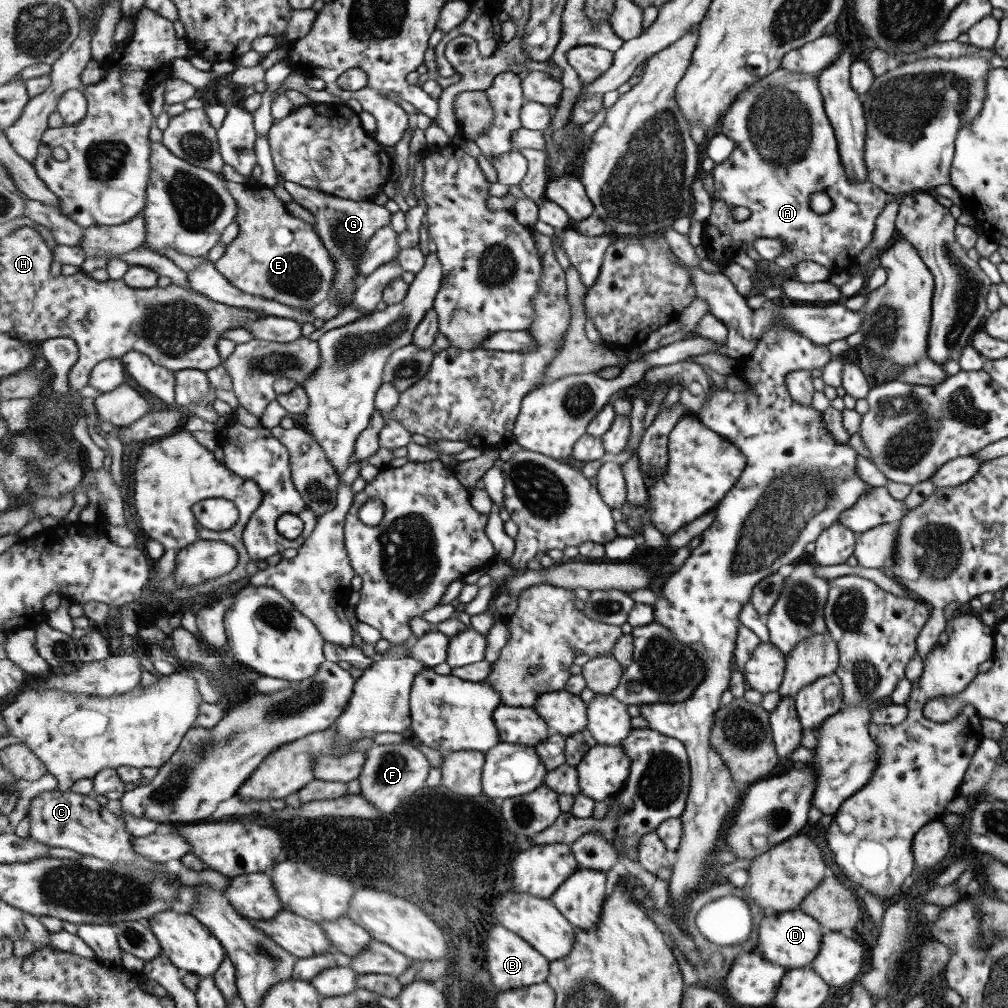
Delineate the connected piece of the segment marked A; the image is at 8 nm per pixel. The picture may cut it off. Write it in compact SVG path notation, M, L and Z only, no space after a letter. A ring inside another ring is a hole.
M777 68L773 73L763 77L757 82L753 82L752 86L742 90L741 98L737 98L737 102L733 101L733 106L729 106L728 112L725 114L722 120L722 133L729 136L734 142L734 149L729 153L729 158L725 160L725 163L716 165L711 172L713 177L716 198L711 202L712 211L709 217L705 220L704 225L704 243L701 244L707 252L707 256L718 262L721 266L729 262L732 256L737 251L744 251L745 246L751 246L752 242L756 238L778 238L786 244L788 248L785 254L777 256L774 262L779 265L779 268L791 268L796 263L803 260L810 260L816 262L821 266L824 266L831 273L852 271L857 266L857 257L862 250L866 247L866 244L871 242L873 238L873 229L875 226L875 219L877 215L883 210L883 207L888 203L890 197L886 192L883 192L878 186L871 184L869 181L863 181L860 183L850 183L848 176L846 175L841 162L839 162L837 143L834 137L833 129L830 122L824 113L822 105L822 96L818 91L816 83L816 77L813 73L801 73L791 72L789 70L783 70ZM812 192L825 192L831 200L831 208L827 214L817 214L809 207L809 194ZM734 206L743 206L747 208L750 214L749 217L743 221L733 221L730 215L730 208Z

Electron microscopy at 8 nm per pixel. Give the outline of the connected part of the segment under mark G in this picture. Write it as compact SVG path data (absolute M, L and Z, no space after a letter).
M283 181L283 183L289 194L295 197L295 202L305 206L315 215L315 230L319 232L324 245L336 260L338 267L334 278L336 289L334 296L344 299L344 307L354 305L352 304L354 292L360 286L356 266L360 263L359 259L363 259L365 256L369 241L372 240L373 236L376 236L376 232L391 225L392 213L385 206L375 203L374 200L353 201L328 192L301 186L301 183L289 181Z

